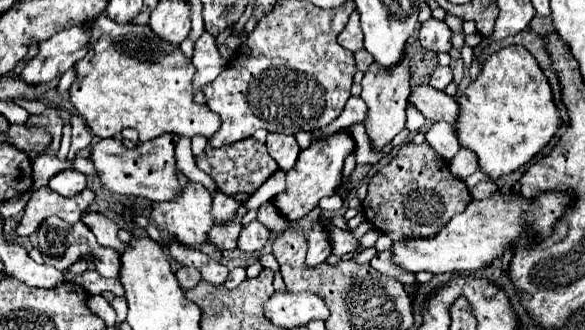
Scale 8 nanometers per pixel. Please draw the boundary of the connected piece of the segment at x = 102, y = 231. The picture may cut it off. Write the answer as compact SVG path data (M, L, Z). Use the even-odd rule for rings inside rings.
M88 212L82 216L82 222L94 232L100 246L108 246L108 248L116 250L118 254L122 254L128 248L128 244L118 238L118 224L114 220L106 218L98 212Z

